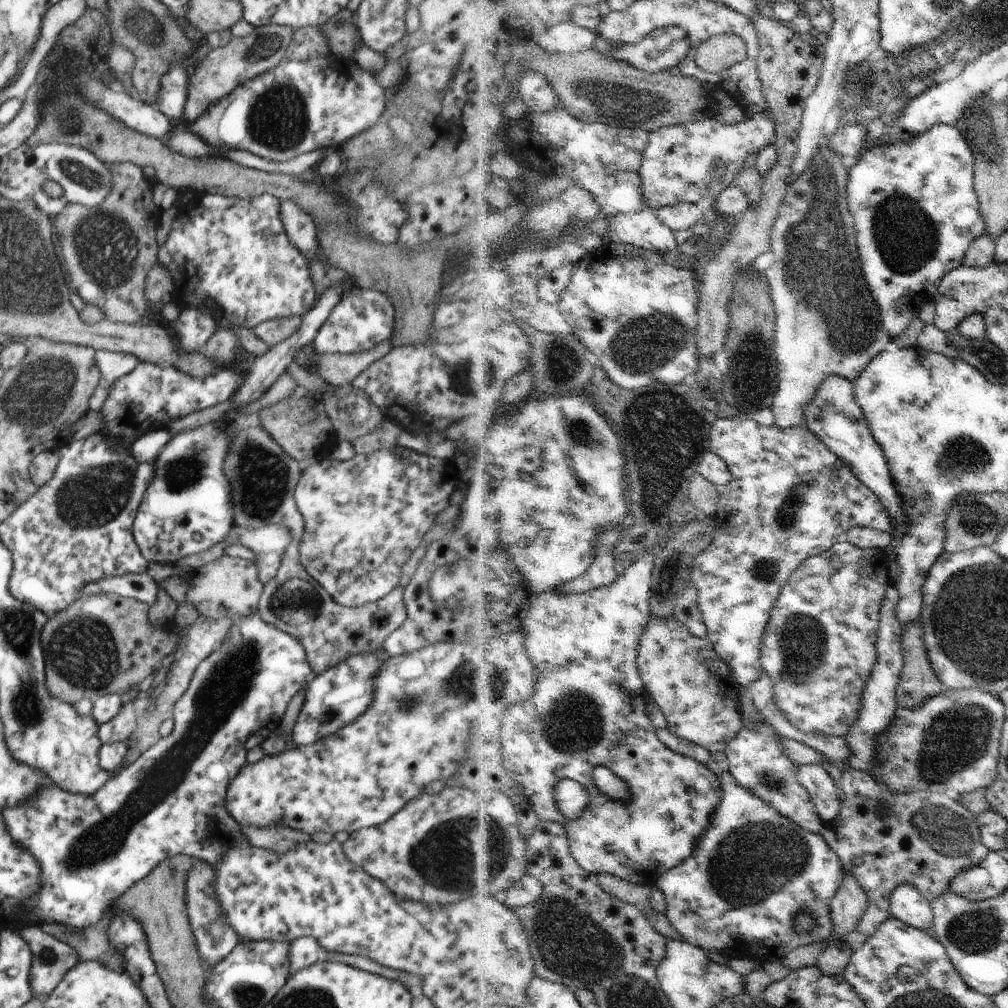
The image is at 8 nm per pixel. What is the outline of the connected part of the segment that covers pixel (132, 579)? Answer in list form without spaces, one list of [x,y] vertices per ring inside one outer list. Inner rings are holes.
[[[147,573],[124,574],[117,576],[107,575],[97,582],[88,584],[82,590],[81,595],[113,593],[152,606],[152,604],[156,604],[158,588],[160,588],[158,582]]]

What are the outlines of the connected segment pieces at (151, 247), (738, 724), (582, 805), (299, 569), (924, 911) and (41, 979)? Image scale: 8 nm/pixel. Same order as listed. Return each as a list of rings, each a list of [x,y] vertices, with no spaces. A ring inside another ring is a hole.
[[[130,162],[106,163],[114,186],[103,203],[94,209],[69,203],[53,220],[54,237],[58,247],[58,254],[66,270],[70,274],[70,287],[80,295],[85,304],[96,306],[103,312],[104,318],[111,322],[129,324],[145,323],[150,321],[151,312],[149,303],[145,301],[143,290],[148,272],[156,266],[159,242],[156,239],[156,208],[150,200],[150,192],[154,186],[143,174],[142,168]]]
[[[653,615],[640,645],[639,667],[650,698],[660,706],[667,718],[667,726],[674,734],[698,743],[716,754],[725,752],[745,729],[741,688],[729,678],[728,662],[720,656],[709,638],[696,636],[676,616],[662,618]]]
[[[564,779],[555,793],[561,812],[571,821],[577,821],[591,805],[591,790],[582,781]]]
[[[423,541],[408,558],[408,562],[402,566],[402,576],[398,586],[377,602],[366,606],[348,607],[335,602],[322,586],[301,566],[298,558],[298,547],[291,543],[288,545],[280,560],[280,568],[272,581],[264,586],[259,601],[259,614],[264,622],[272,624],[278,630],[282,630],[294,636],[304,648],[310,670],[314,676],[323,674],[324,670],[336,666],[352,654],[358,652],[376,652],[383,648],[386,638],[402,627],[406,621],[407,611],[403,600],[406,586],[412,576],[422,564],[422,558],[430,543]]]
[[[908,883],[899,886],[891,898],[893,916],[900,920],[927,931],[933,926],[934,914],[930,901],[920,892],[920,889]]]
[[[36,922],[22,926],[19,934],[28,942],[34,956],[30,970],[32,992],[45,1000],[78,963],[78,956],[68,945],[42,932]]]

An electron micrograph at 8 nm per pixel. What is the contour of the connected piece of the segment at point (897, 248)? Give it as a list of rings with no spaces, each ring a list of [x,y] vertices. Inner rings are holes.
[[[941,123],[932,126],[926,132],[920,134],[912,140],[911,143],[906,141],[890,141],[889,143],[880,143],[875,147],[863,152],[863,157],[852,164],[851,177],[849,178],[849,201],[851,204],[852,214],[856,217],[857,227],[859,230],[859,245],[862,250],[861,256],[863,269],[871,286],[872,294],[882,314],[883,328],[890,334],[892,341],[902,336],[912,324],[912,321],[920,314],[922,304],[933,300],[930,296],[936,294],[936,288],[942,285],[943,279],[952,270],[965,264],[967,250],[971,247],[972,242],[978,239],[985,232],[985,224],[978,206],[978,198],[974,192],[974,154],[970,152],[968,144],[960,136],[957,128],[952,128],[949,124]]]

